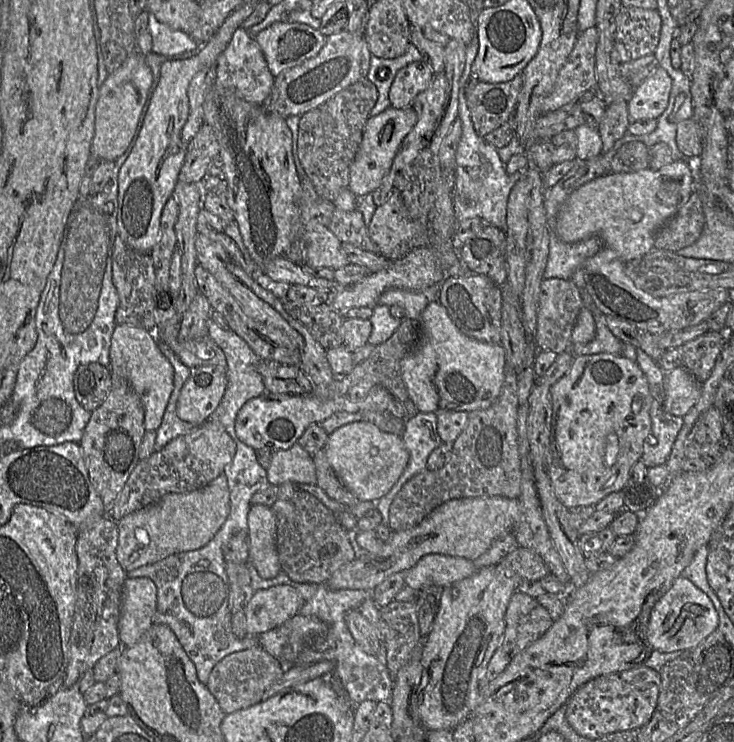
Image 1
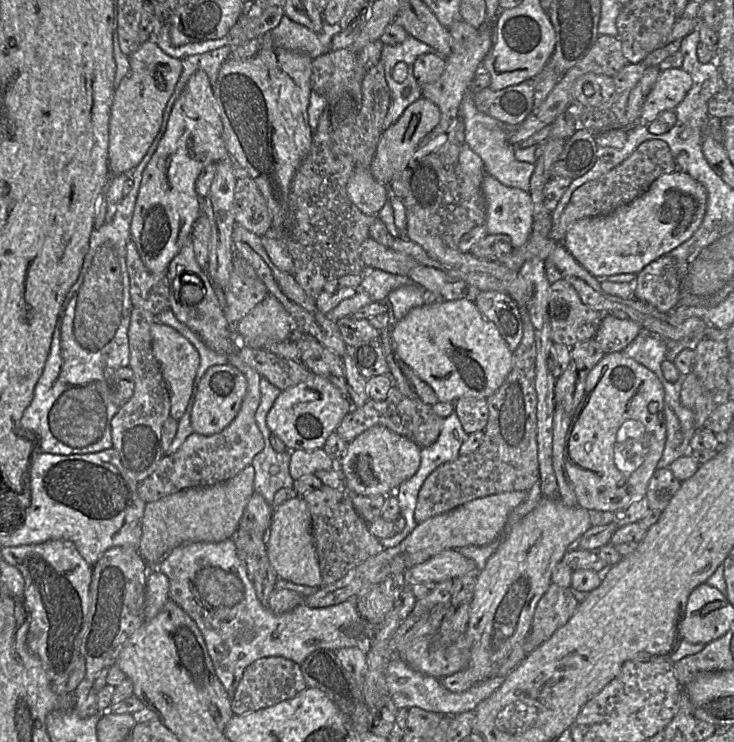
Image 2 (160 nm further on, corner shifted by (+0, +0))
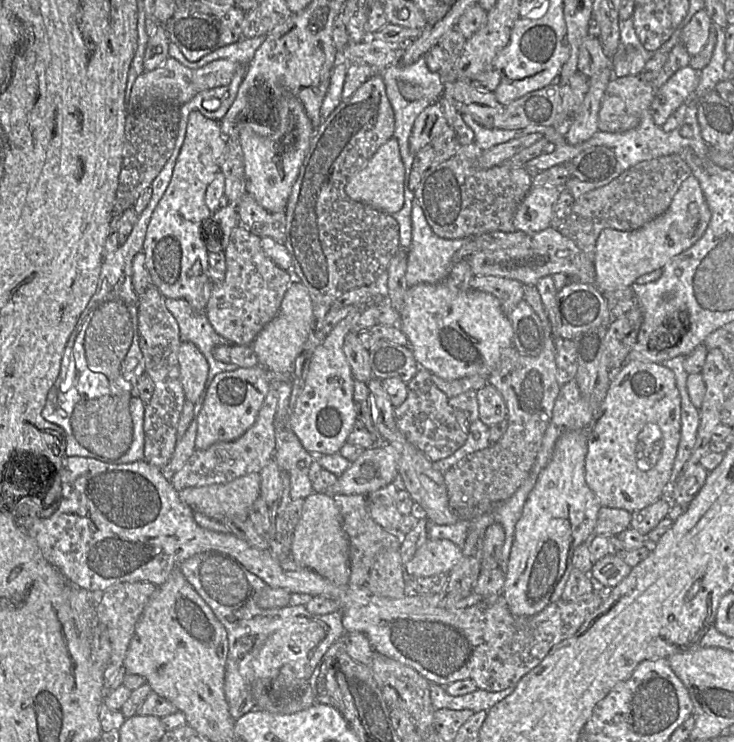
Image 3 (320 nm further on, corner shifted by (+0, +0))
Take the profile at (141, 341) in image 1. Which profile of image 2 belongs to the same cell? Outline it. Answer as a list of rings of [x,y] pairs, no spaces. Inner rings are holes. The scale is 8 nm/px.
[[[155,322],[151,327],[151,334],[153,353],[160,364],[170,393],[170,418],[179,420],[184,415],[192,396],[200,354],[186,337],[172,327]]]

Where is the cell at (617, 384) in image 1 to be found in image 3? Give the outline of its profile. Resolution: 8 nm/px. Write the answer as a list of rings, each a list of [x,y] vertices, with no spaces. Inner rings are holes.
[[[627,360],[611,380],[590,424],[582,429],[587,442],[585,481],[602,507],[630,513],[662,497],[670,480],[681,432],[681,397],[674,373],[660,364]]]

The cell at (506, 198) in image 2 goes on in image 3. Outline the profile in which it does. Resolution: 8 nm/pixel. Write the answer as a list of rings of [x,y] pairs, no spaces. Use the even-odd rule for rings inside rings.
[[[533,187],[519,204],[513,219],[515,231],[528,235],[551,225],[554,206],[564,187]]]

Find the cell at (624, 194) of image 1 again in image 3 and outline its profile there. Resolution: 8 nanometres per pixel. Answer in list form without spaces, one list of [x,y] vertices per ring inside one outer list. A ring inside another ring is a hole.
[[[691,175],[683,181],[662,215],[636,230],[605,229],[600,233],[594,258],[596,286],[601,291],[630,288],[637,278],[663,268],[671,258],[694,245],[704,234],[710,219],[711,212],[699,181]]]

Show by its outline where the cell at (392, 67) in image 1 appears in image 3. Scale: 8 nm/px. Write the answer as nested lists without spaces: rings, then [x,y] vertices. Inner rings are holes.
[[[422,55],[417,61],[407,67],[394,64],[375,72],[383,77],[387,98],[394,111],[395,130],[393,137],[397,139],[400,147],[400,154],[406,169],[406,181],[408,180],[415,156],[409,149],[409,140],[414,122],[425,108],[431,103],[437,102],[443,95],[446,84],[446,80],[441,74],[429,70],[425,56]]]

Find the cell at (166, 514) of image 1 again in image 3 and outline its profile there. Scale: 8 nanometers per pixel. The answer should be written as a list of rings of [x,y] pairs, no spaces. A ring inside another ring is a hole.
[[[250,473],[224,484],[190,487],[178,492],[194,512],[217,520],[247,518],[260,496],[260,473]]]

